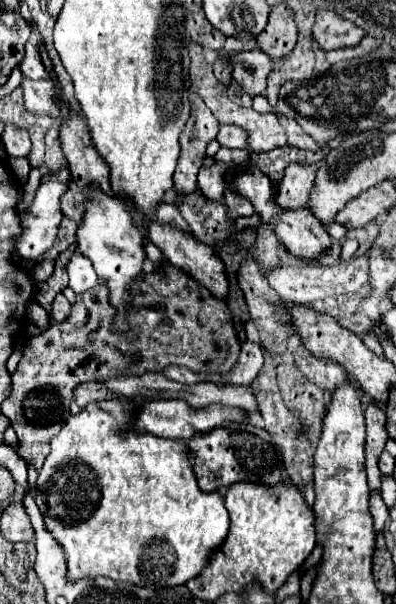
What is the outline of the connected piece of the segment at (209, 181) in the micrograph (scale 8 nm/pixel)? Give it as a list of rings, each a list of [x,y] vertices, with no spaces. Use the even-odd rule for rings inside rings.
[[[215,162],[211,168],[201,168],[199,170],[199,182],[197,188],[201,196],[209,202],[221,202],[223,192],[225,192],[225,182],[223,182],[223,172],[227,170],[225,162]]]

